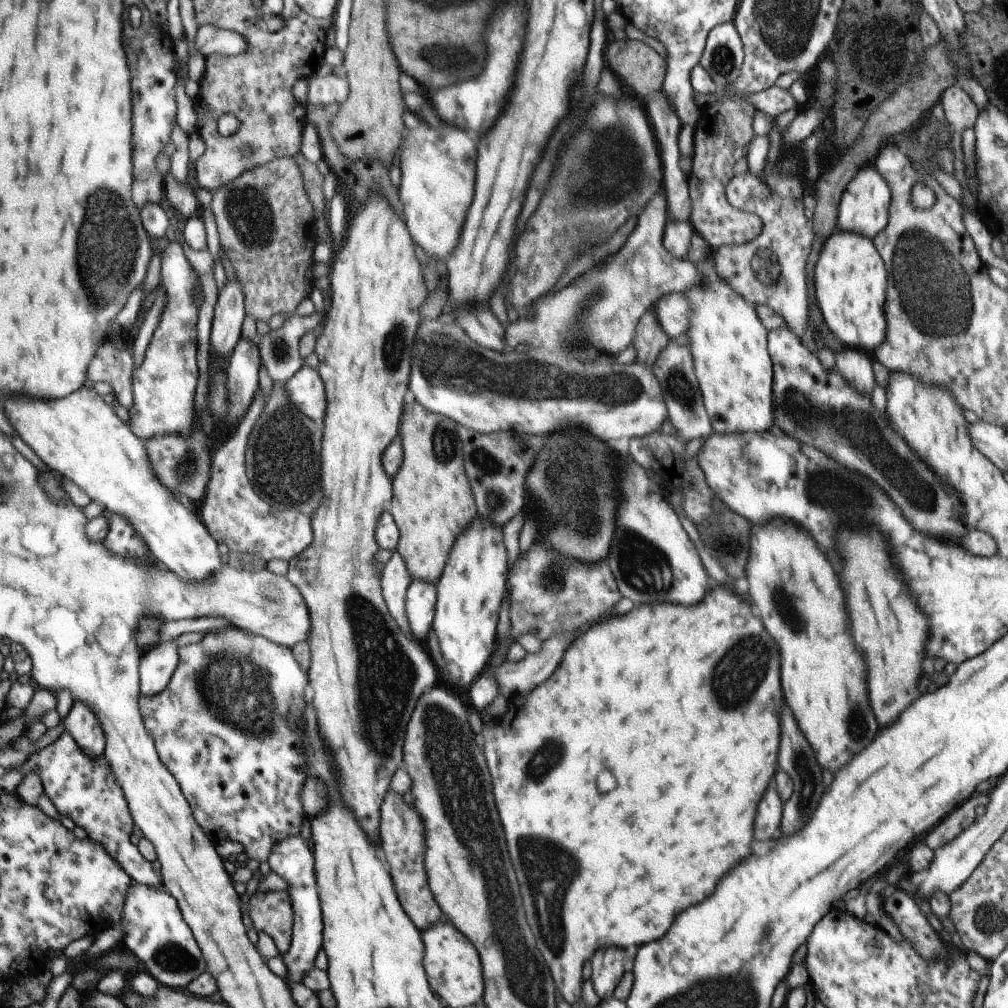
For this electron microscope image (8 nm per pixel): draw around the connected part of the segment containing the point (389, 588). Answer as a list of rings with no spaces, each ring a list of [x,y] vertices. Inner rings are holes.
[[[393,551],[389,560],[383,564],[379,580],[382,598],[389,615],[397,622],[397,626],[401,628],[403,634],[409,640],[412,640],[413,638],[409,634],[409,626],[407,626],[405,620],[405,610],[403,608],[405,592],[411,580],[409,572],[405,568],[405,562],[401,560],[396,551]]]

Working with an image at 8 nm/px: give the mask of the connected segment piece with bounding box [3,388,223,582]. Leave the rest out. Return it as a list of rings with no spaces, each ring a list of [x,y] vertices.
[[[79,388],[71,395],[57,398],[57,400],[45,400],[45,402],[43,402],[43,400],[27,400],[27,396],[25,396],[25,398],[15,396],[13,400],[9,400],[9,404],[3,404],[3,408],[5,408],[9,420],[13,422],[13,426],[17,428],[17,433],[21,440],[29,446],[29,449],[35,453],[37,458],[39,458],[47,468],[51,468],[51,470],[61,474],[61,476],[69,478],[75,486],[85,492],[91,501],[100,502],[104,506],[104,509],[113,512],[113,514],[117,514],[117,516],[123,518],[127,524],[131,524],[131,526],[133,526],[133,532],[143,540],[145,548],[147,548],[148,552],[152,555],[152,558],[157,560],[157,563],[160,566],[171,570],[171,572],[177,574],[181,580],[193,580],[193,582],[197,582],[197,580],[205,580],[205,578],[209,578],[217,568],[221,568],[223,561],[219,557],[219,552],[217,550],[218,544],[207,533],[207,530],[203,527],[198,516],[191,512],[190,507],[185,503],[185,501],[180,501],[177,496],[171,494],[169,488],[165,488],[165,486],[161,484],[161,480],[157,478],[157,474],[153,474],[153,466],[149,463],[149,454],[145,452],[144,439],[137,438],[137,436],[129,430],[129,424],[119,420],[113,410],[113,405],[105,404],[102,398],[98,396],[93,389]]]

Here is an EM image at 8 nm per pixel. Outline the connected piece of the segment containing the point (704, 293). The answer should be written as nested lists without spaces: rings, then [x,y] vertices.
[[[713,251],[707,253],[706,259],[698,265],[705,280],[701,280],[701,286],[687,288],[683,296],[687,302],[691,302],[689,312],[689,328],[685,336],[689,339],[687,346],[698,385],[704,410],[711,424],[711,433],[731,434],[733,432],[747,432],[761,434],[769,432],[769,428],[775,424],[773,420],[773,368],[769,358],[766,344],[767,330],[761,326],[753,305],[745,302],[733,288],[727,286],[715,272]]]

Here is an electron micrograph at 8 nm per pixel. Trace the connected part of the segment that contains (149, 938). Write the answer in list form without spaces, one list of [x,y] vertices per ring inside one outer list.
[[[133,881],[129,892],[125,892],[123,912],[117,926],[122,934],[120,944],[143,964],[159,985],[173,990],[185,989],[193,978],[206,971],[195,938],[183,921],[175,900],[162,886],[149,888]]]

